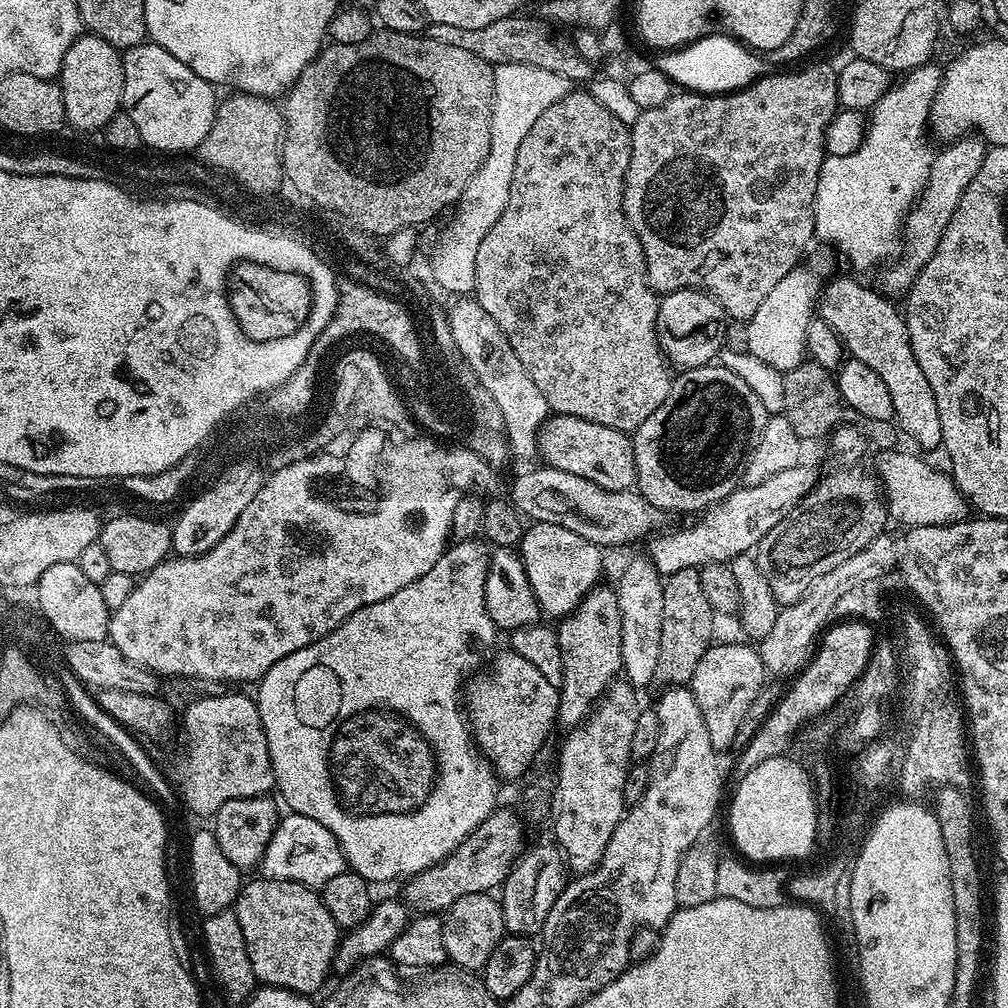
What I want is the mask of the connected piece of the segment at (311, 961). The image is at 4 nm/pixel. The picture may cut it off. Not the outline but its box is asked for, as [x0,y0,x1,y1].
[234,878,342,997]

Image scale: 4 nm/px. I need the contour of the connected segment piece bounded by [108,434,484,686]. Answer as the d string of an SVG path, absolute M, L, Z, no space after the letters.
M420 434L417 440L408 440L405 444L396 444L389 452L366 453L348 452L345 456L326 456L317 454L293 459L282 468L272 473L258 494L254 494L254 502L238 514L238 522L209 552L201 556L176 556L161 562L135 585L130 596L122 606L111 613L108 622L108 639L130 662L140 664L153 674L164 676L188 676L192 680L227 680L229 685L244 686L247 680L258 682L274 666L274 662L282 662L286 654L294 654L294 650L302 650L314 642L318 642L326 634L330 634L343 620L350 618L364 606L382 602L382 598L392 598L402 590L402 586L415 584L438 558L442 558L444 549L449 547L454 527L454 517L460 507L460 499L473 491L481 483L476 477L480 472L480 463L484 461L479 454L465 446L447 448L448 444L436 438Z

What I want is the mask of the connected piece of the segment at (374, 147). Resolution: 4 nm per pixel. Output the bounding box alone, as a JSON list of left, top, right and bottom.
[282,30,494,238]

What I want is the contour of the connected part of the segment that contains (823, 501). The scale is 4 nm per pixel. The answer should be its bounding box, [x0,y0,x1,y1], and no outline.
[755,426,889,605]

